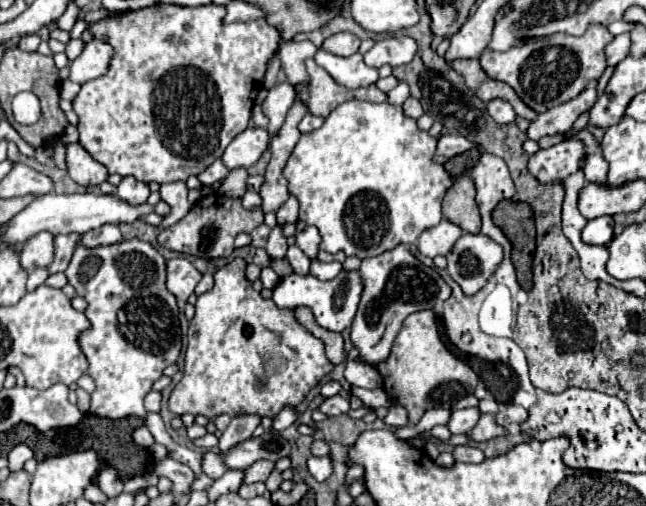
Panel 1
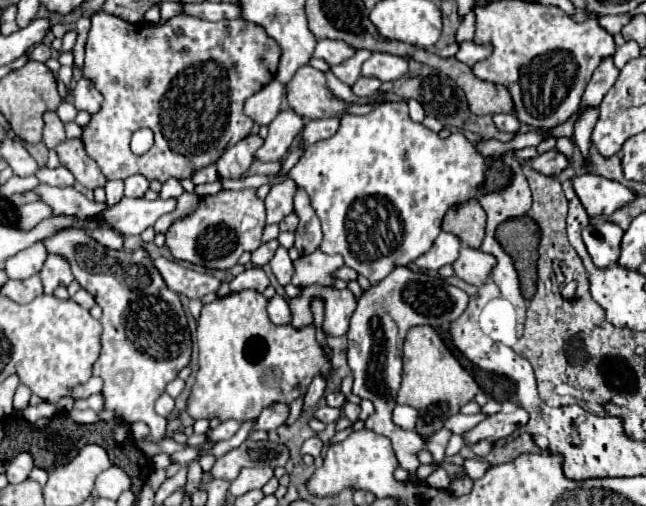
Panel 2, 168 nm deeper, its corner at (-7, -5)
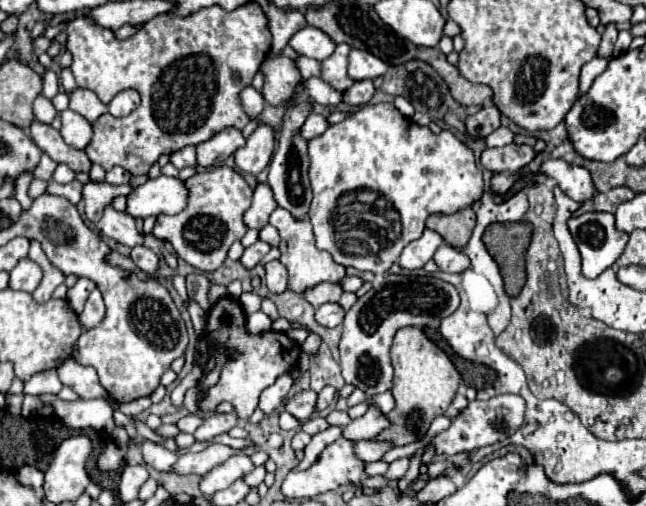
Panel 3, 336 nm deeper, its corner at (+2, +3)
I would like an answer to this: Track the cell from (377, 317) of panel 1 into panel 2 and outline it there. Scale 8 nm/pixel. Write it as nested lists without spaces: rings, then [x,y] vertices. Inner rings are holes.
[[[396,267],[388,277],[362,293],[358,307],[350,319],[350,331],[346,337],[348,365],[354,375],[354,395],[368,397],[376,407],[374,415],[368,417],[366,427],[392,441],[398,463],[410,471],[412,481],[416,481],[414,471],[420,465],[418,453],[424,449],[424,439],[416,431],[404,431],[392,421],[392,411],[396,407],[394,397],[402,375],[402,343],[412,325],[448,329],[450,323],[460,317],[466,305],[468,295],[462,289],[446,283],[442,277],[434,277],[424,271],[412,271],[408,267]]]

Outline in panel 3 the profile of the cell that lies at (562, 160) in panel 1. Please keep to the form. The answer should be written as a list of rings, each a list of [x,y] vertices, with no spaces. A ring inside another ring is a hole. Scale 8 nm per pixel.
[[[509,143],[505,147],[497,147],[497,149],[483,149],[481,153],[481,163],[485,169],[493,171],[493,173],[501,173],[501,171],[519,171],[521,167],[529,165],[535,157],[535,151],[529,145],[517,145],[517,143]]]

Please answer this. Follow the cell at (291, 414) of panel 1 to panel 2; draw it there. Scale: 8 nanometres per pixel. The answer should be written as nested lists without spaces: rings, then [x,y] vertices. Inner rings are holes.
[[[316,377],[316,379],[310,383],[310,387],[308,387],[306,395],[304,395],[304,405],[302,405],[302,411],[308,411],[310,407],[314,407],[314,405],[318,403],[318,399],[324,395],[324,387],[326,387],[324,377]]]

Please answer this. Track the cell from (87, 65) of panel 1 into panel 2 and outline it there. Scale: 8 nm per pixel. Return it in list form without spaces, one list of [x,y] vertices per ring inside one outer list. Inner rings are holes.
[[[80,79],[78,83],[76,83],[76,87],[74,87],[74,105],[76,105],[76,109],[84,109],[84,111],[88,111],[88,113],[96,113],[98,109],[100,109],[100,105],[102,105],[102,93],[94,87],[94,81],[90,81],[90,79]]]

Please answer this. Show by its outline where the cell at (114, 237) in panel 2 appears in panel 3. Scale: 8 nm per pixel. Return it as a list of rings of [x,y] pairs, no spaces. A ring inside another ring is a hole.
[[[89,181],[82,190],[87,221],[97,223],[103,215],[103,209],[112,204],[117,195],[127,195],[129,191],[131,191],[129,185],[109,185],[105,181]]]

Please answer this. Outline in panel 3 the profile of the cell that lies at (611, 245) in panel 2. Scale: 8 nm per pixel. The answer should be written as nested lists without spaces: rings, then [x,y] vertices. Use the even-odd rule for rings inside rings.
[[[583,213],[569,219],[569,231],[583,259],[583,275],[593,279],[623,253],[629,235],[615,227],[613,213]]]

